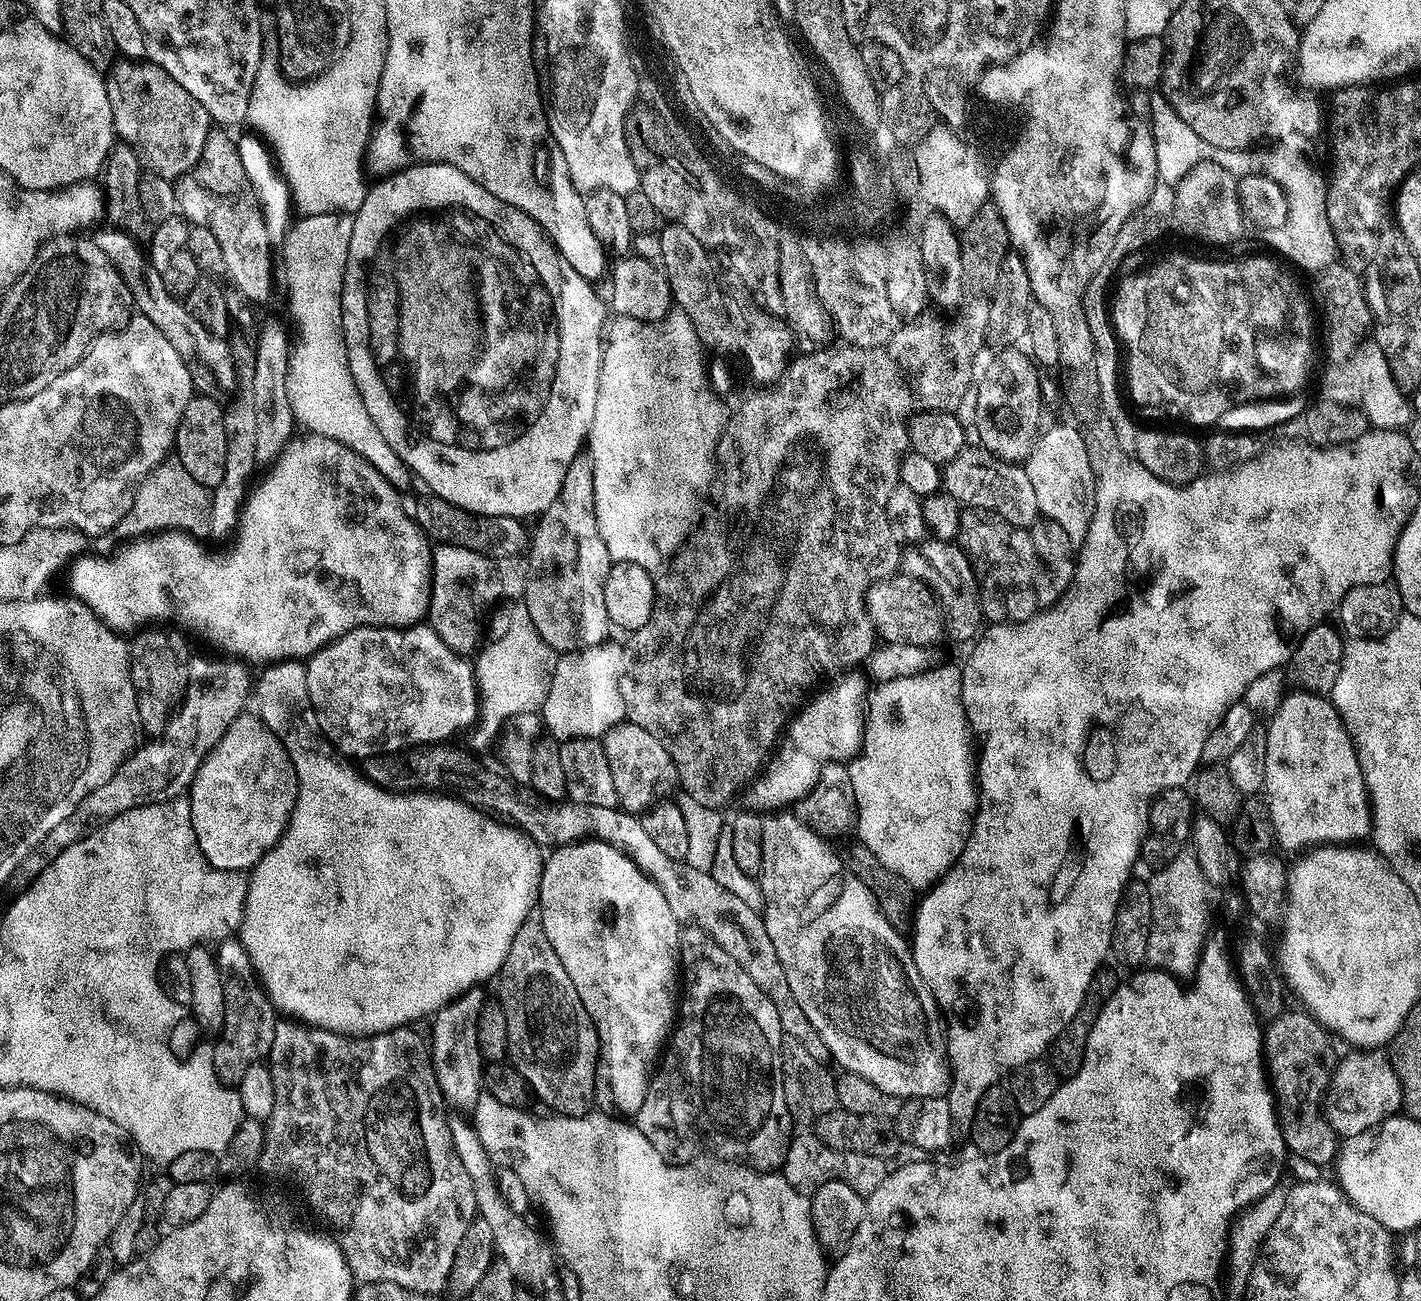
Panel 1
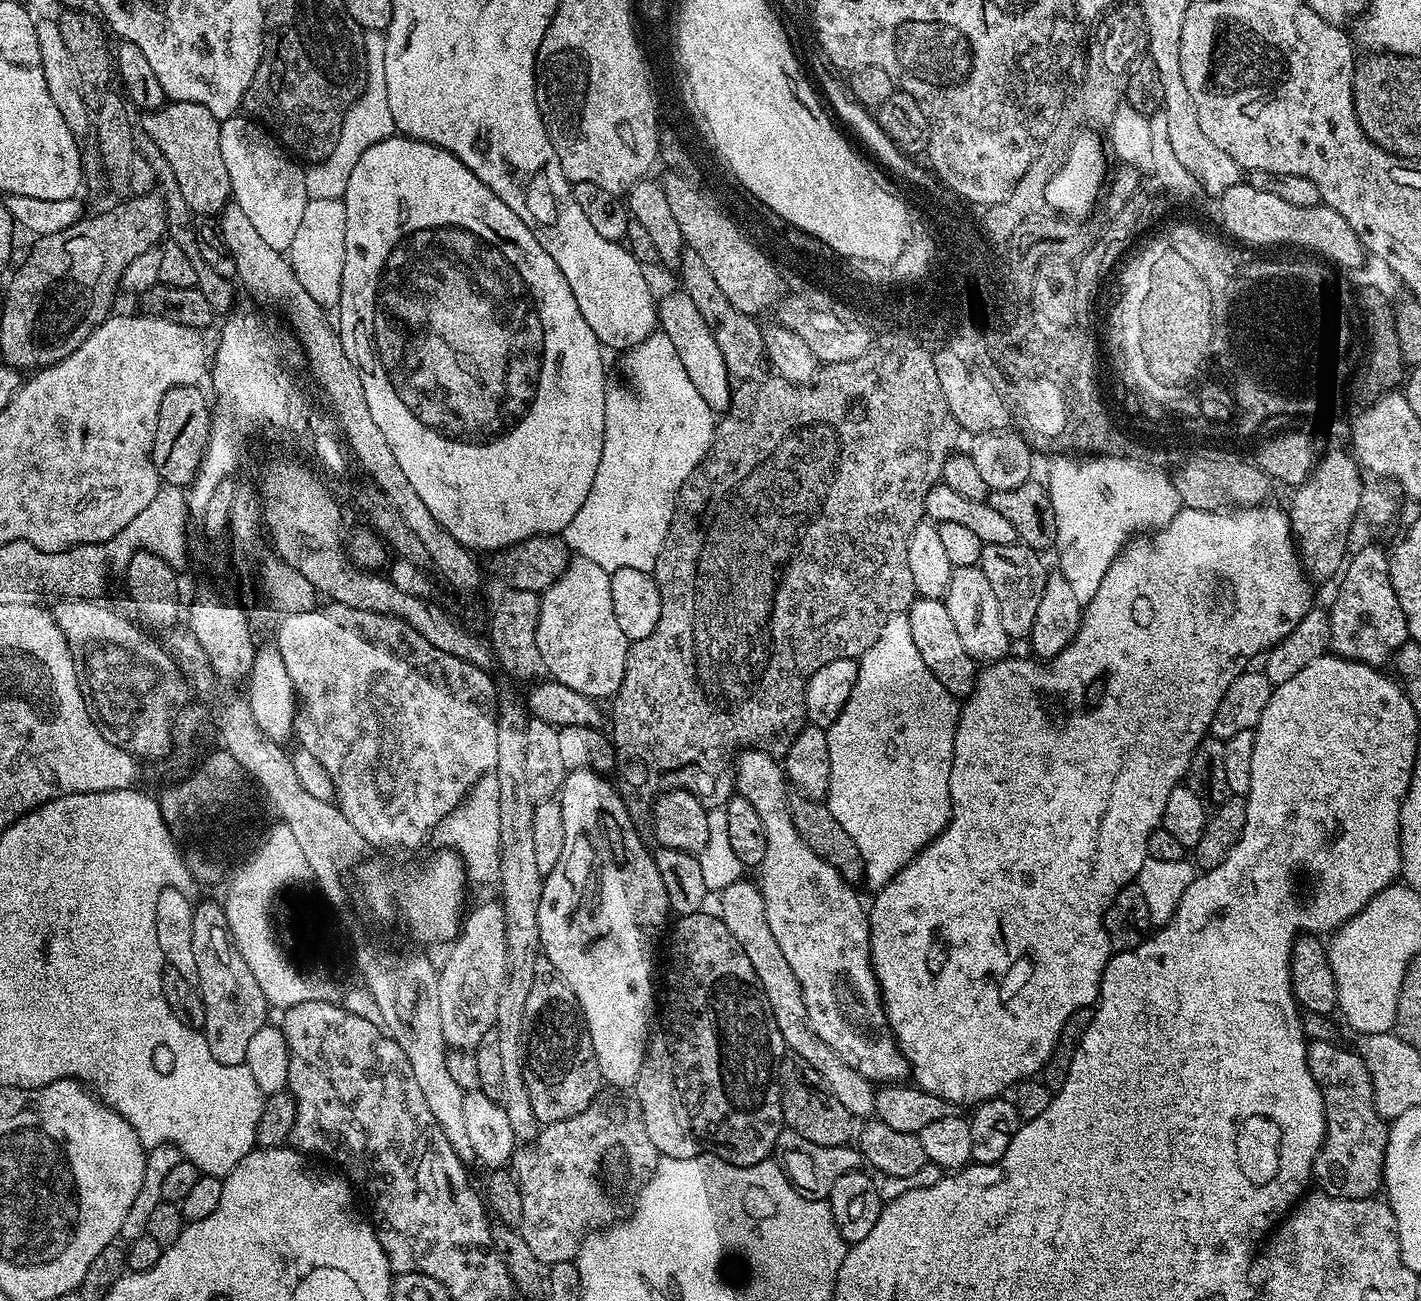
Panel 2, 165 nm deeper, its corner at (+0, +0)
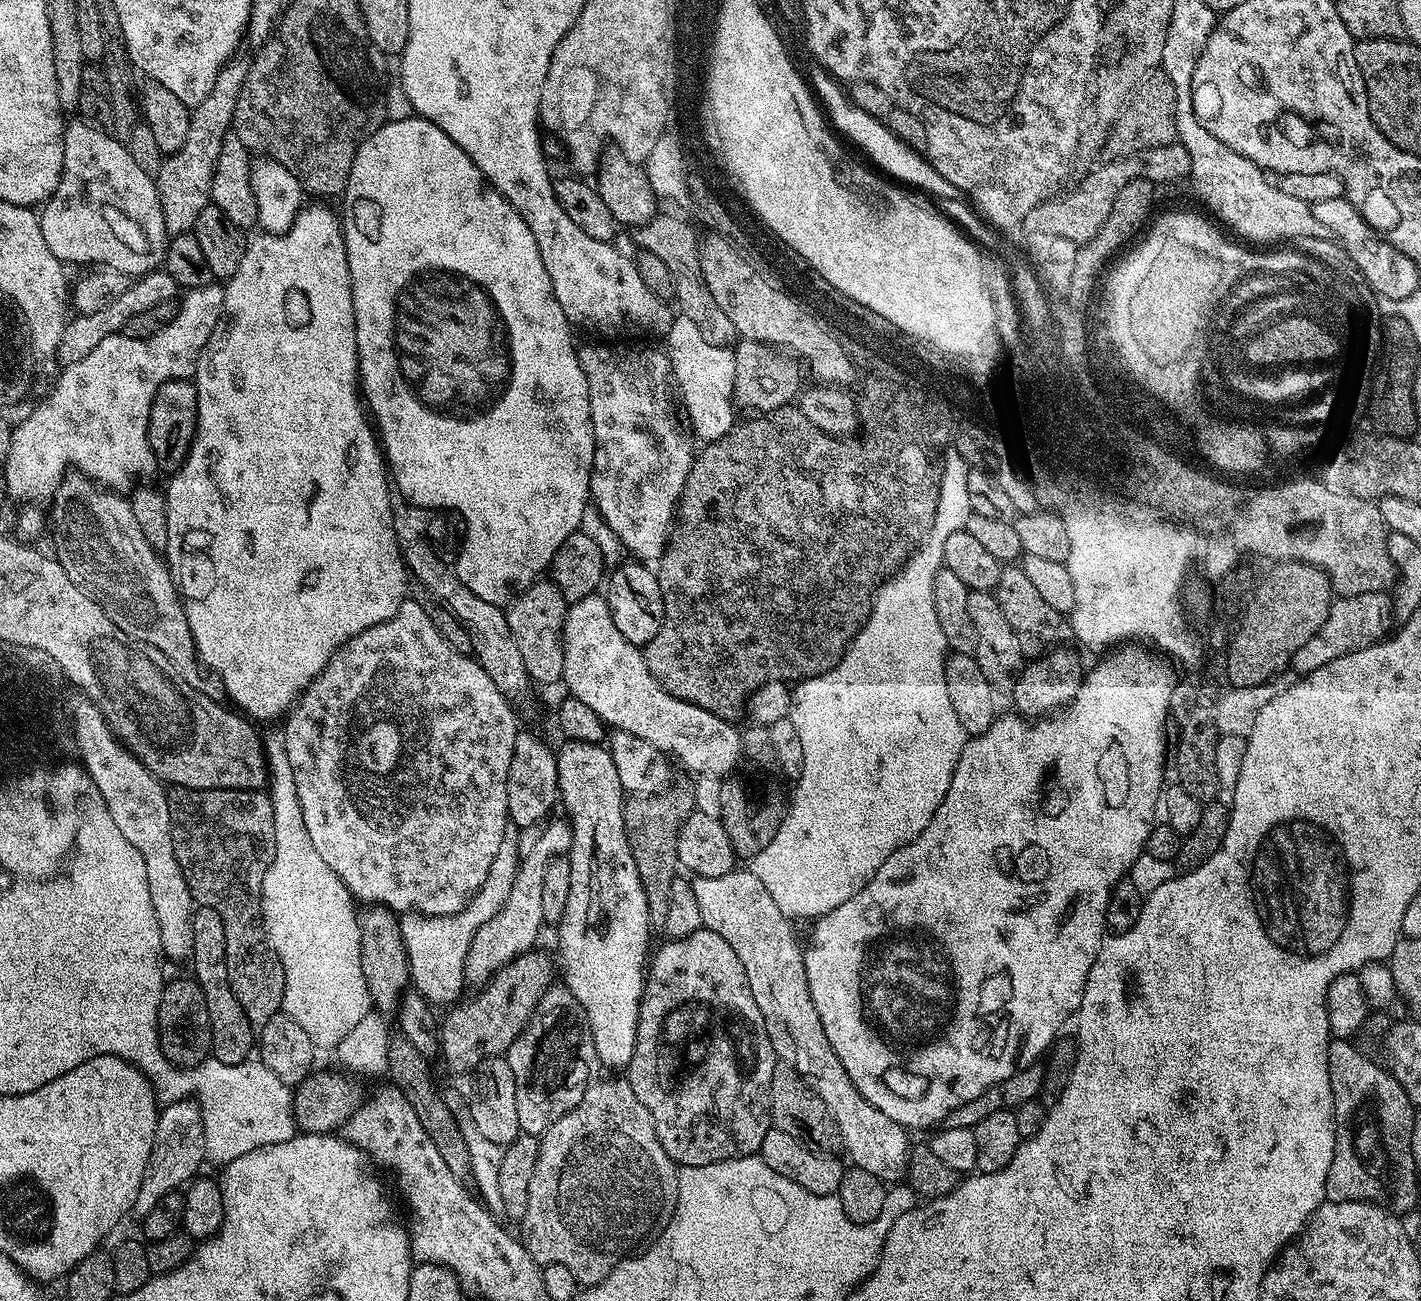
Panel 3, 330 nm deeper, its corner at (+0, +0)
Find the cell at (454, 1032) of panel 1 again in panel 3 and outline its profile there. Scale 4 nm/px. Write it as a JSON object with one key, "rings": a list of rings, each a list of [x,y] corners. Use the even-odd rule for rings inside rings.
{"rings":[[[520,863],[514,878],[514,886],[510,890],[510,898],[506,898],[506,915],[504,912],[494,914],[490,922],[486,922],[474,934],[470,942],[470,950],[466,954],[465,977],[472,980],[476,986],[483,985],[502,966],[506,966],[514,958],[518,958],[523,952],[533,951],[536,939],[540,936],[540,928],[545,927],[542,918],[542,878],[544,868],[542,866],[524,865]]]}

